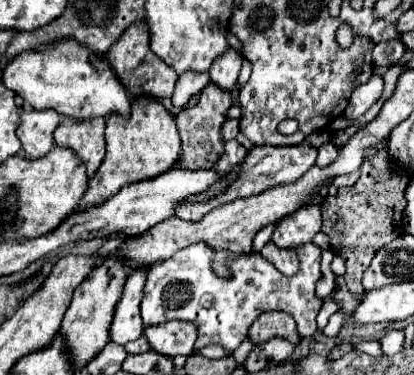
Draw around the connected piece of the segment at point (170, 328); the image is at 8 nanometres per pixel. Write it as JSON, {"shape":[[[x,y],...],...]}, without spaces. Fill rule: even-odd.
{"shape":[[[169,321],[157,327],[147,327],[145,337],[149,339],[151,349],[161,355],[191,355],[197,339],[197,325],[191,321]]]}

